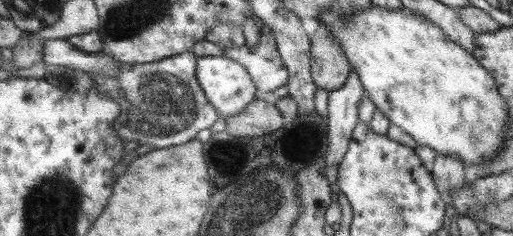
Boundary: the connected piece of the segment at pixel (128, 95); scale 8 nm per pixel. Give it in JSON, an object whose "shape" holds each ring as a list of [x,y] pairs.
{"shape":[[[186,53],[141,65],[116,61],[115,73],[112,76],[100,73],[90,74],[98,90],[102,94],[107,92],[119,106],[118,116],[113,118],[111,124],[117,138],[124,143],[133,140],[140,145],[148,144],[154,149],[161,149],[190,141],[195,138],[199,130],[209,129],[219,115],[216,114],[215,107],[207,101],[206,95],[195,78],[197,60],[198,58],[193,53]]]}

